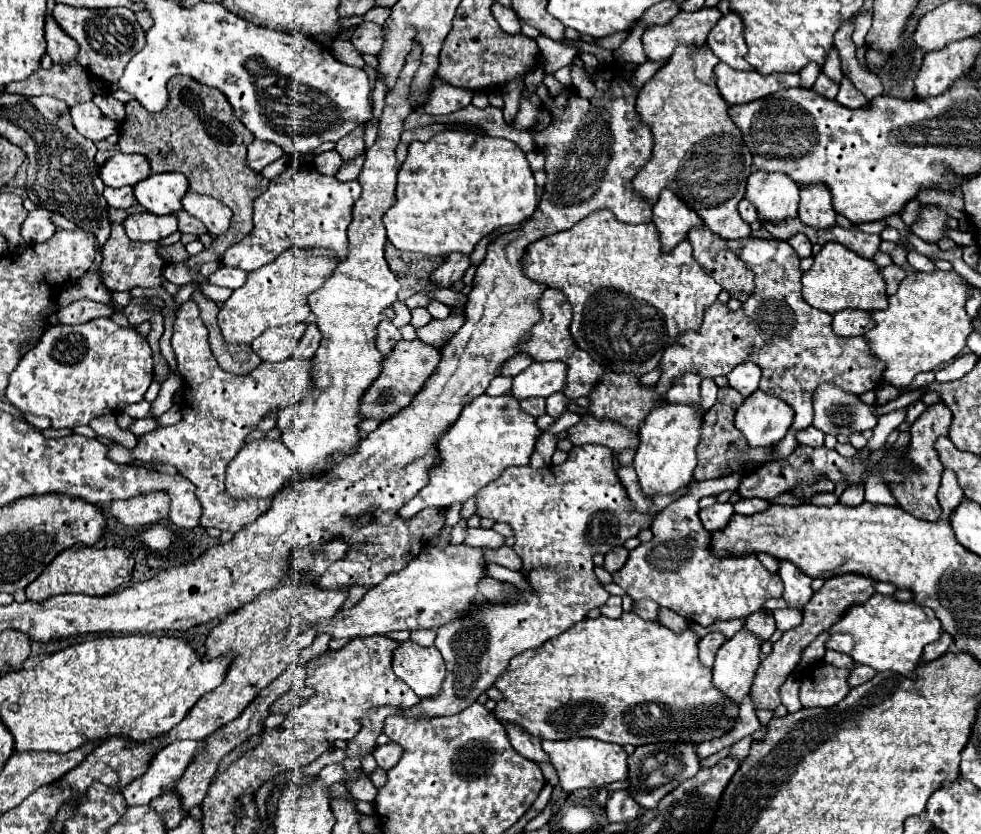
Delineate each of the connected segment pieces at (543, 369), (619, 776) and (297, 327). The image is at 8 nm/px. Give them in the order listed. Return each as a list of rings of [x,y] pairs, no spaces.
[[[533,362],[527,370],[513,378],[511,396],[525,400],[531,396],[551,396],[563,390],[565,364],[563,362]]]
[[[571,738],[561,742],[543,742],[543,750],[551,756],[551,764],[557,770],[559,784],[565,792],[577,788],[601,788],[605,784],[627,780],[627,752],[619,744],[609,744],[595,738]]]
[[[305,322],[291,324],[291,326],[269,328],[259,338],[253,340],[251,348],[265,362],[283,362],[283,360],[289,360],[289,358],[293,358],[295,348],[299,346],[299,342],[303,338],[305,328],[307,328]]]

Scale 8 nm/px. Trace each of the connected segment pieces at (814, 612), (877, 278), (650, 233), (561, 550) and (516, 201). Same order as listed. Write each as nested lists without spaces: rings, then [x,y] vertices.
[[[841,574],[841,576],[833,576],[833,578],[825,580],[823,588],[819,592],[815,592],[813,598],[805,604],[803,622],[797,628],[785,632],[783,638],[773,644],[773,652],[761,660],[759,670],[755,670],[753,686],[751,686],[751,692],[749,692],[751,700],[753,700],[753,706],[755,706],[755,712],[759,712],[759,710],[775,710],[781,704],[779,690],[785,684],[785,680],[789,678],[789,674],[795,670],[795,666],[799,664],[803,650],[821,632],[825,632],[849,606],[863,604],[873,594],[875,594],[875,590],[873,590],[873,580],[871,578],[863,578],[863,576],[857,576],[857,574]]]
[[[827,242],[817,256],[813,256],[813,266],[801,278],[803,284],[803,298],[813,306],[827,314],[837,314],[845,308],[857,308],[865,312],[885,310],[887,308],[887,294],[885,282],[879,274],[875,262],[861,258],[859,254],[847,250],[843,244]]]
[[[609,210],[593,212],[573,228],[533,242],[523,254],[523,272],[527,278],[547,284],[567,296],[573,306],[569,332],[579,348],[587,350],[605,370],[639,376],[657,368],[663,350],[673,346],[681,332],[699,330],[707,306],[711,306],[723,290],[693,260],[689,242],[681,242],[673,252],[663,254],[653,224],[623,224],[617,222]]]
[[[585,444],[585,446],[575,446],[575,448],[571,448],[567,462],[563,462],[561,466],[545,466],[545,468],[539,468],[539,470],[535,470],[535,468],[531,468],[531,466],[523,466],[523,468],[521,468],[521,466],[519,466],[519,468],[511,466],[511,468],[507,468],[507,470],[505,470],[495,482],[489,482],[487,486],[483,486],[483,490],[479,490],[479,494],[475,494],[475,506],[477,506],[477,516],[479,516],[479,518],[489,518],[489,520],[493,520],[493,522],[505,522],[505,524],[511,526],[511,530],[513,530],[513,538],[515,538],[513,552],[519,554],[519,558],[521,558],[521,562],[523,562],[519,574],[527,580],[527,584],[529,584],[531,590],[521,590],[521,588],[509,584],[509,586],[513,588],[513,598],[511,598],[511,600],[507,600],[507,602],[495,602],[495,604],[491,604],[491,602],[483,602],[483,604],[479,604],[477,608],[473,608],[469,614],[465,614],[461,620],[451,620],[451,622],[447,622],[447,624],[443,624],[443,626],[437,628],[435,648],[443,654],[445,668],[447,668],[447,680],[443,682],[443,692],[439,694],[439,698],[427,698],[427,700],[421,700],[417,706],[405,710],[407,714],[413,714],[413,716],[417,716],[417,714],[449,716],[449,714],[457,714],[457,712],[465,710],[467,706],[471,706],[471,704],[477,700],[479,694],[483,694],[489,686],[493,686],[493,682],[495,682],[497,676],[507,668],[507,664],[509,664],[509,660],[511,660],[513,656],[517,656],[517,654],[521,654],[521,652],[525,652],[525,650],[531,650],[531,648],[541,646],[541,644],[547,642],[549,638],[555,638],[555,636],[563,634],[563,632],[565,632],[567,628],[571,628],[575,622],[585,620],[589,610],[593,610],[593,608],[601,608],[603,602],[607,602],[607,598],[609,598],[611,594],[603,588],[603,584],[597,580],[597,576],[595,576],[595,572],[593,572],[593,568],[595,568],[595,566],[593,566],[593,556],[595,556],[595,554],[607,554],[609,550],[613,550],[613,548],[617,548],[617,546],[623,546],[627,538],[637,536],[639,530],[649,528],[649,524],[651,524],[647,516],[635,512],[631,500],[627,498],[625,488],[623,488],[623,484],[621,484],[619,478],[617,478],[611,450],[605,448],[605,446],[595,446],[595,444]]]
[[[453,130],[435,134],[429,142],[409,144],[409,154],[397,174],[395,204],[385,212],[383,224],[389,242],[403,252],[469,254],[483,236],[531,218],[535,208],[533,172],[517,144]]]

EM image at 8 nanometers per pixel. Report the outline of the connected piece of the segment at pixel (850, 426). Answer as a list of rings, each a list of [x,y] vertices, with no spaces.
[[[821,384],[815,392],[815,418],[813,426],[825,434],[837,436],[849,432],[871,430],[877,424],[877,418],[871,412],[871,406],[863,404],[859,396],[843,392],[839,386]]]

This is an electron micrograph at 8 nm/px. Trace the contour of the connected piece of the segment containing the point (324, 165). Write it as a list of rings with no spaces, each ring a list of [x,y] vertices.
[[[327,150],[327,152],[321,152],[321,154],[315,156],[315,166],[317,166],[317,170],[321,170],[323,174],[335,176],[341,164],[343,164],[343,160],[341,160],[341,156],[337,154],[337,150]]]

